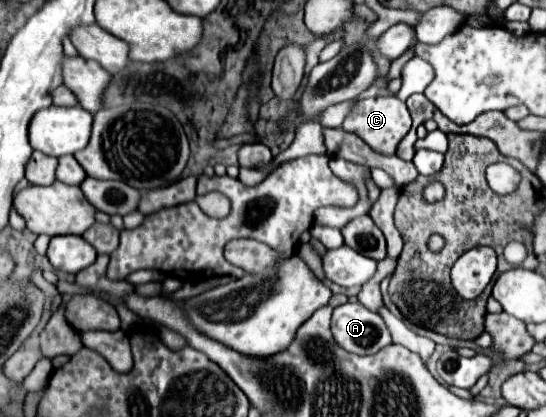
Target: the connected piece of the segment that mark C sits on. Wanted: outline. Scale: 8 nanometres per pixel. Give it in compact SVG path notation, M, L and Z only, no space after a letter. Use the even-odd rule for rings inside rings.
M394 95L388 97L374 97L374 99L364 99L364 101L356 101L352 111L346 115L342 129L356 133L360 139L364 139L374 151L390 155L396 151L398 143L402 141L402 137L408 133L412 125L410 113L406 109L406 103L398 101Z

